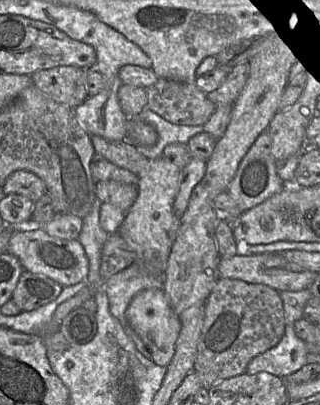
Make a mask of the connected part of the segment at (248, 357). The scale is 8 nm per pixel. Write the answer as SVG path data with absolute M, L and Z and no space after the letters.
M219 278L205 303L205 318L197 347L194 371L203 388L246 373L249 362L276 346L285 333L280 293L270 286Z

